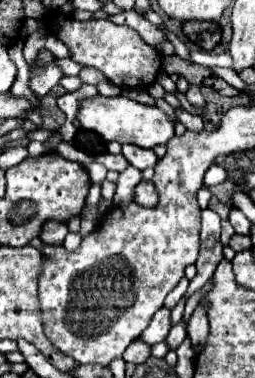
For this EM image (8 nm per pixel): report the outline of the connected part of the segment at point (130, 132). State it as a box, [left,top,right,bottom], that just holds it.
[76,96,174,148]

